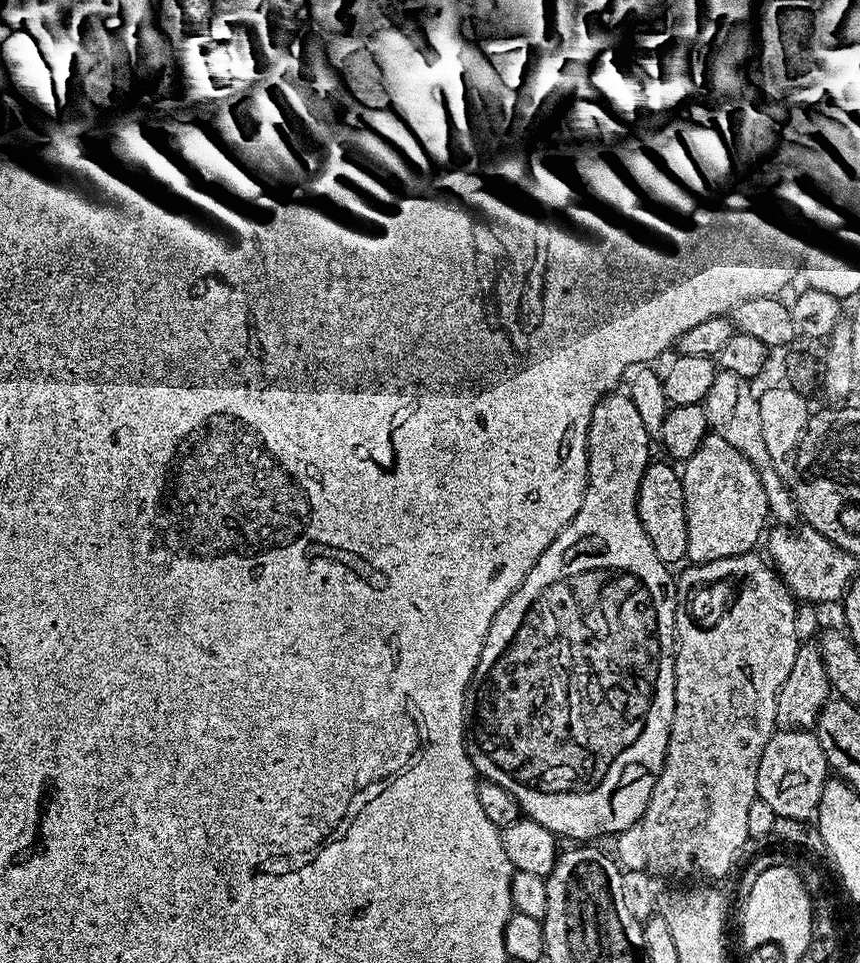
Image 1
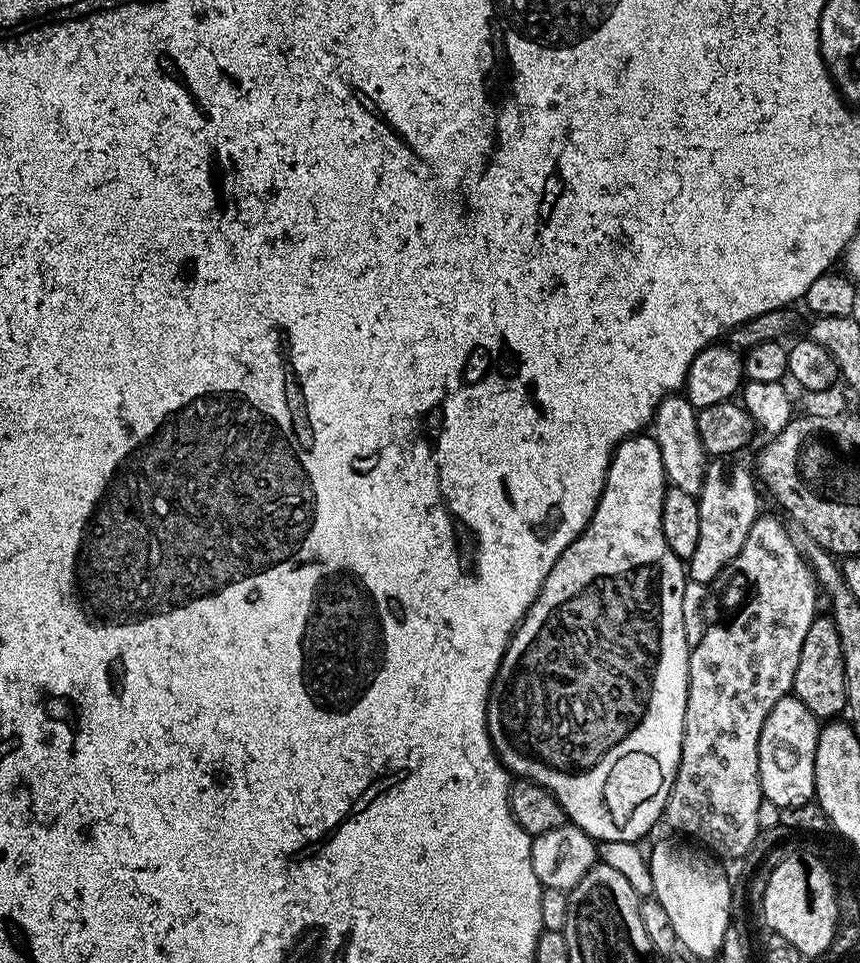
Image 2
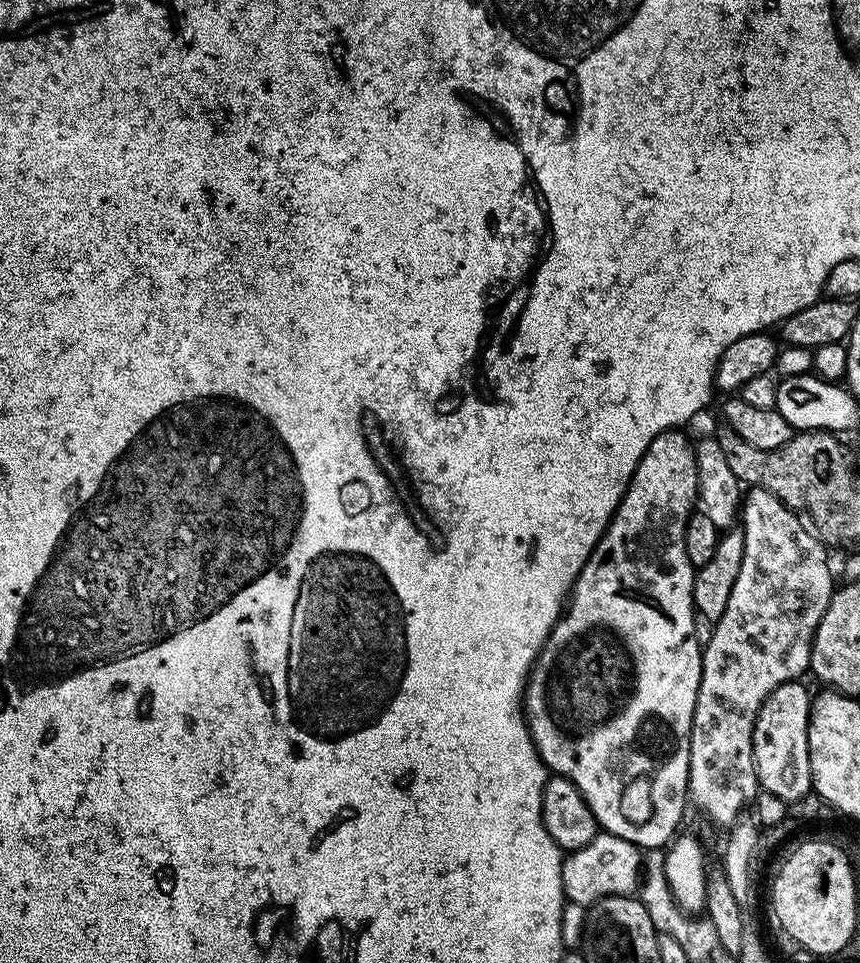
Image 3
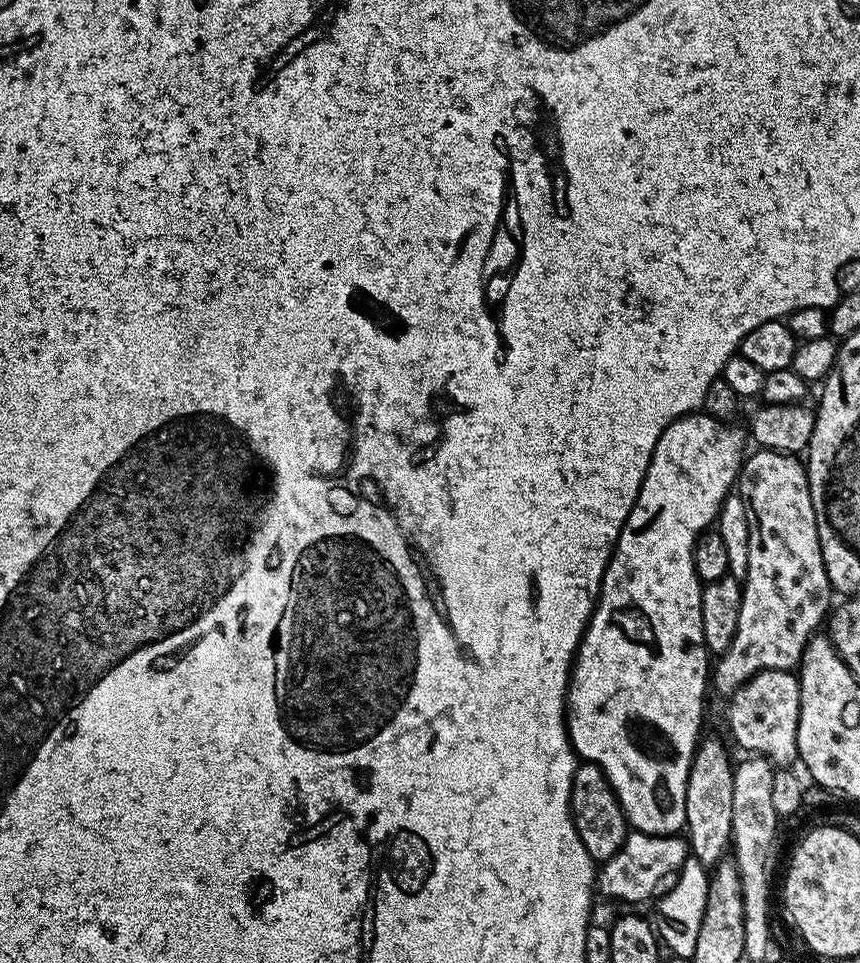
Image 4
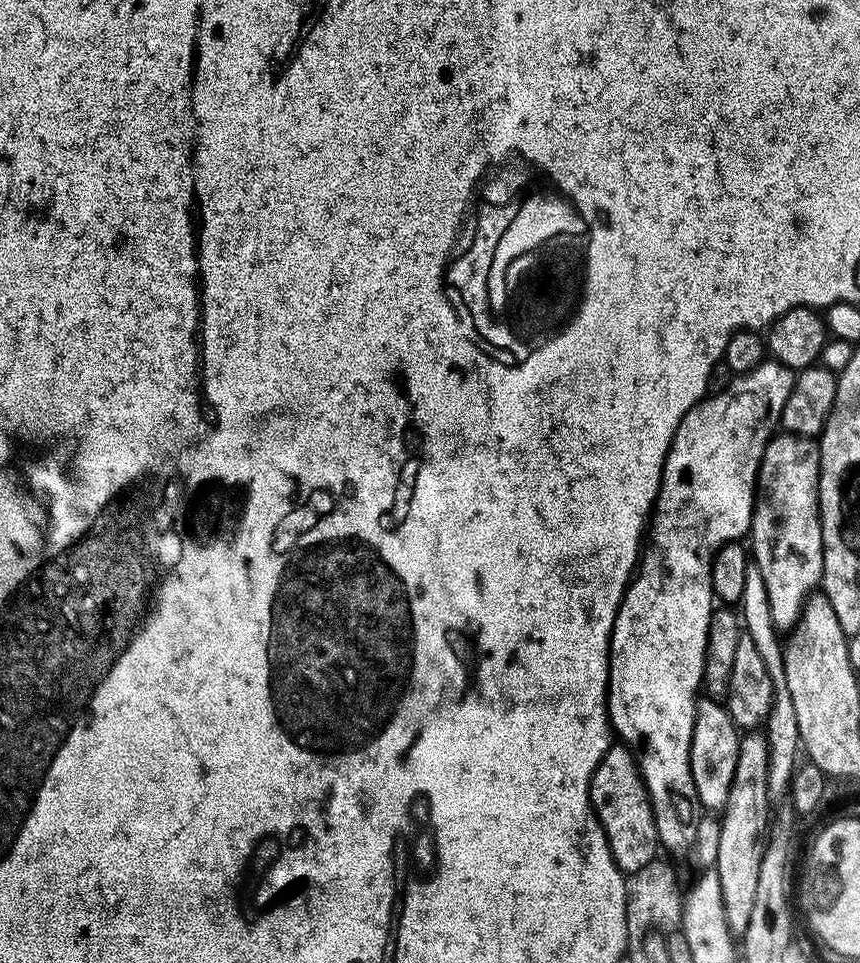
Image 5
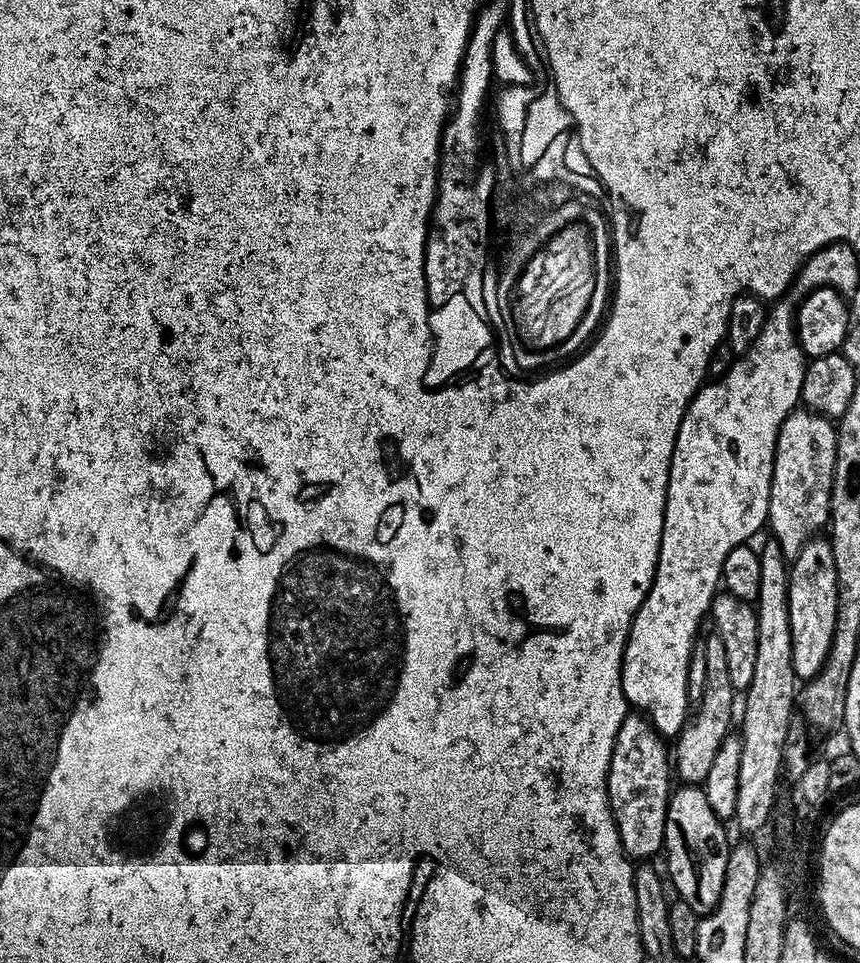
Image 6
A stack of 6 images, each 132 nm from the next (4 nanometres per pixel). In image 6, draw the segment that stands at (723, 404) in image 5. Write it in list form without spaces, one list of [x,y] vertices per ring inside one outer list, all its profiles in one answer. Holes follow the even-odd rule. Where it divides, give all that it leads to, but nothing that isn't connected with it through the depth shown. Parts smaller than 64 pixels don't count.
[[[781,298],[771,305],[768,317],[764,323],[762,334],[748,348],[743,356],[736,358],[728,372],[723,376],[705,383],[696,397],[688,403],[686,414],[682,418],[682,426],[678,426],[678,438],[674,442],[674,454],[670,462],[670,474],[668,475],[668,493],[666,494],[666,506],[664,507],[664,525],[662,526],[662,542],[660,553],[656,563],[656,573],[652,579],[650,590],[638,610],[634,614],[634,622],[630,626],[630,634],[624,651],[624,661],[620,667],[620,685],[624,691],[624,697],[628,699],[633,709],[639,710],[651,720],[652,725],[660,731],[665,738],[675,738],[684,729],[686,721],[690,716],[690,701],[688,699],[688,671],[690,670],[690,658],[693,648],[697,647],[696,631],[700,628],[700,619],[709,615],[712,600],[716,597],[720,575],[722,574],[722,562],[726,562],[726,554],[734,550],[734,546],[747,544],[753,538],[759,528],[765,527],[768,519],[768,499],[770,498],[770,482],[772,481],[772,463],[776,453],[776,439],[780,433],[782,422],[801,403],[800,391],[802,390],[802,378],[804,377],[804,366],[806,357],[800,348],[800,340],[796,336],[796,308],[788,301]]]

